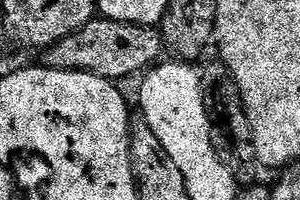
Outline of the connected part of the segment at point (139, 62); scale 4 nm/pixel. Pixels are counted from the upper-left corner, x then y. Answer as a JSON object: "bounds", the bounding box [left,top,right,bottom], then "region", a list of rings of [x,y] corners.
{"bounds":[43,16,163,80],"region":[[[97,16],[62,42],[46,46],[43,62],[51,70],[82,70],[110,80],[122,80],[150,69],[162,57],[160,54],[163,43],[157,26],[132,26],[130,22],[112,22],[110,18]]]}

